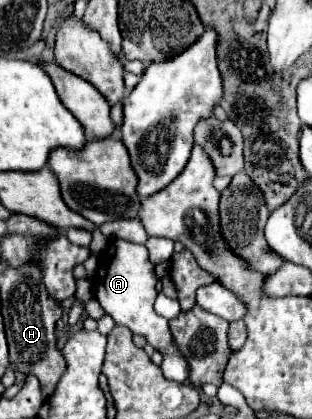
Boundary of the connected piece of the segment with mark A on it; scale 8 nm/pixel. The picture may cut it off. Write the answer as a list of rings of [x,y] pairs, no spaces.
[[[112,240],[108,244],[104,256],[98,258],[98,266],[100,266],[98,268],[100,272],[96,272],[92,284],[96,290],[96,298],[98,298],[100,306],[104,308],[104,312],[110,314],[116,324],[126,326],[134,334],[142,334],[148,338],[148,342],[163,356],[160,367],[168,380],[186,382],[188,364],[182,358],[182,354],[178,352],[178,348],[174,348],[174,340],[172,340],[172,334],[168,330],[168,320],[158,316],[152,308],[156,294],[158,294],[156,292],[158,276],[154,272],[154,264],[148,258],[146,246],[132,244],[126,240]]]

